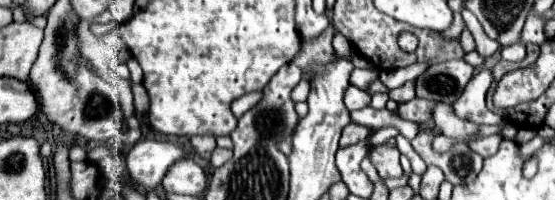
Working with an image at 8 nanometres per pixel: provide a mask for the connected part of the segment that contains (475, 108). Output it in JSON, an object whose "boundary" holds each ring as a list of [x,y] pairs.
{"boundary":[[[480,69],[470,83],[466,85],[464,93],[458,97],[458,101],[454,101],[454,113],[462,119],[468,119],[472,123],[486,123],[486,125],[500,125],[502,131],[502,139],[510,139],[514,141],[518,129],[514,125],[510,125],[504,117],[494,115],[488,107],[486,107],[486,91],[490,89],[492,83],[492,71],[490,69]]]}

